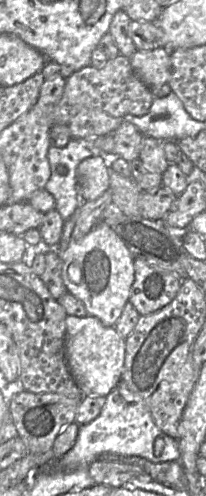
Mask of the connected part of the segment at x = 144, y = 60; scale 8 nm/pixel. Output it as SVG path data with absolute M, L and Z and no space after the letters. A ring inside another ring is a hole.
M156 48L150 51L136 50L130 61L136 75L148 87L168 84L171 74L170 50L168 48Z

